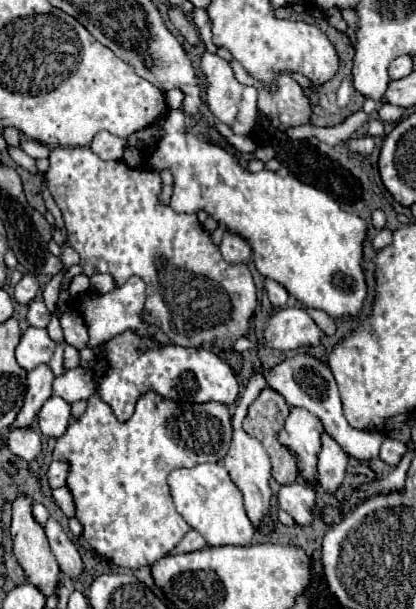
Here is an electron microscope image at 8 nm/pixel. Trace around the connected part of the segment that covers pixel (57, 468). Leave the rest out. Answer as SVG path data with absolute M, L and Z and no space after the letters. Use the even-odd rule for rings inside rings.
M52 462L52 464L48 466L48 472L46 472L50 488L60 488L60 486L64 486L66 474L68 474L68 464L66 464L66 462Z

